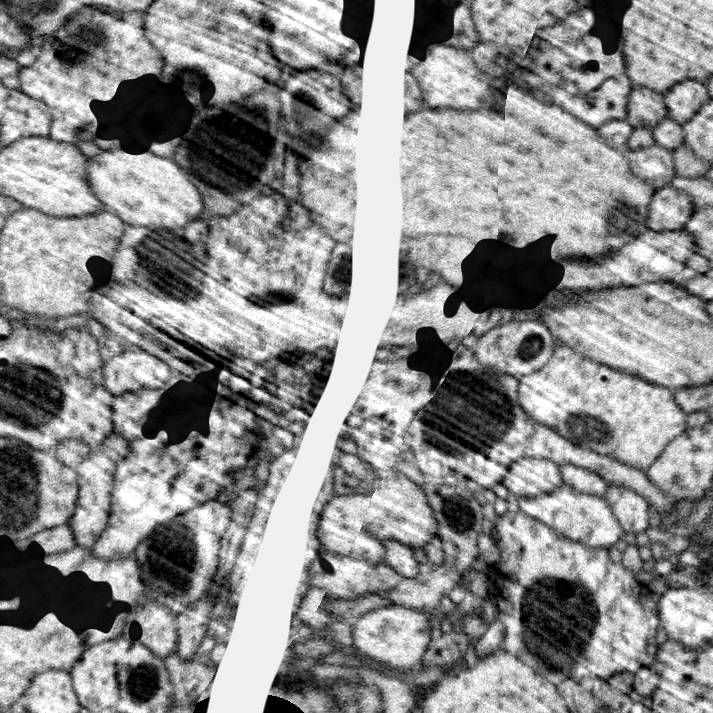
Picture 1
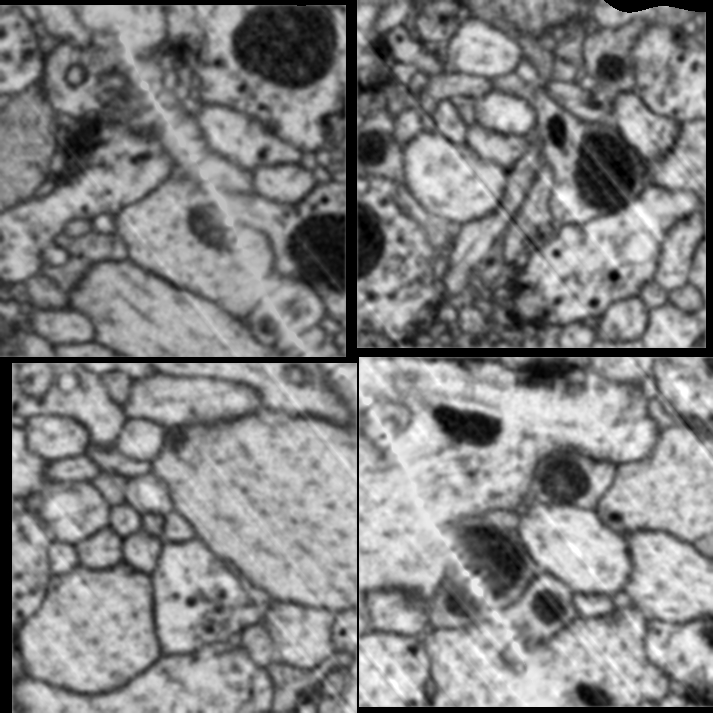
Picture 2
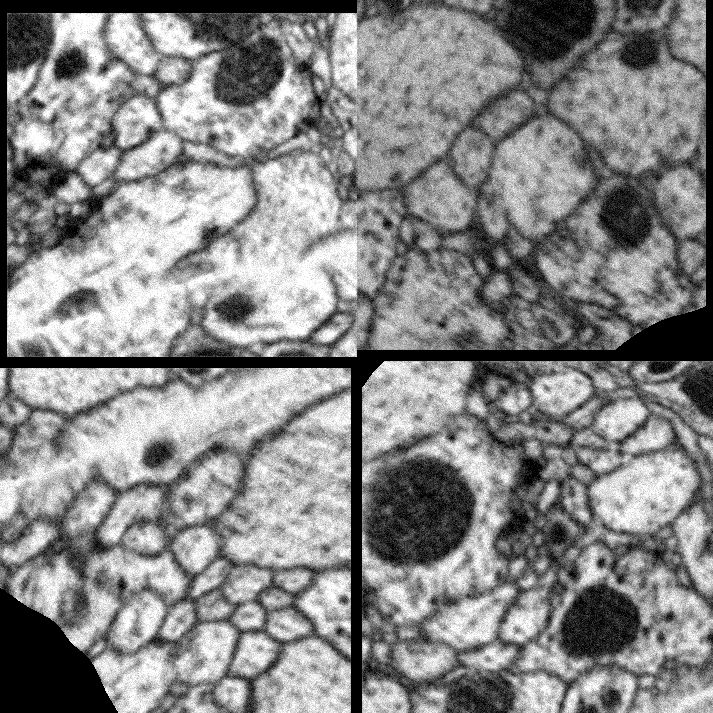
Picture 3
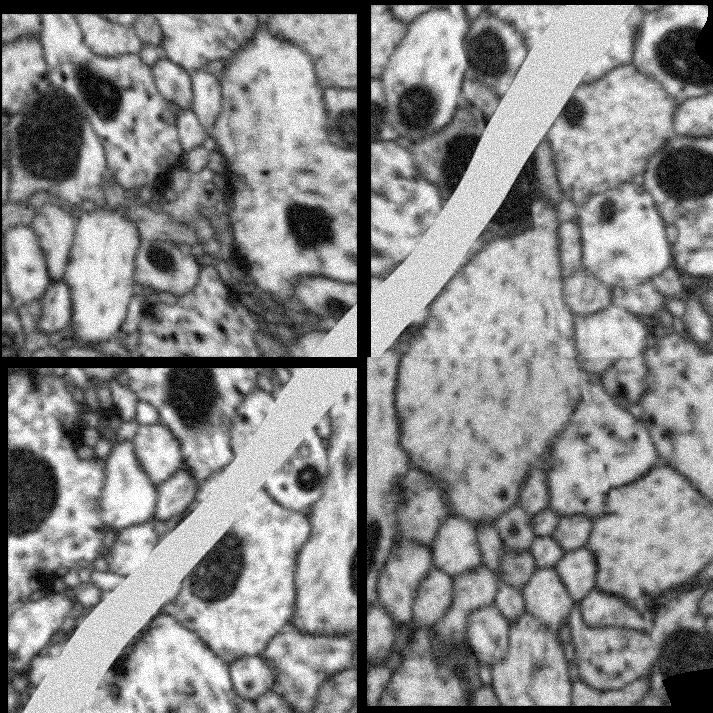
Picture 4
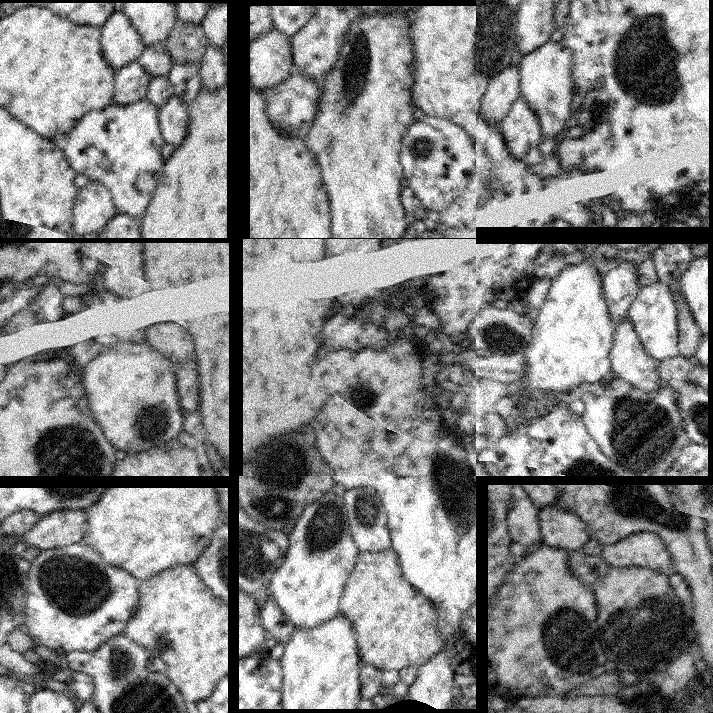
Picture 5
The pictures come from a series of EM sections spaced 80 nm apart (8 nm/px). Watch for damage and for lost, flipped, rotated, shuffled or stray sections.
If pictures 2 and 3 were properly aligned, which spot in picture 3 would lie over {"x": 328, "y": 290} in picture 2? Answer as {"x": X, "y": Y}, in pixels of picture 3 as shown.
{"x": 617, "y": 661}

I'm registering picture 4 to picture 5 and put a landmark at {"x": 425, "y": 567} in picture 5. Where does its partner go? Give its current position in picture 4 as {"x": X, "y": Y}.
{"x": 292, "y": 64}

